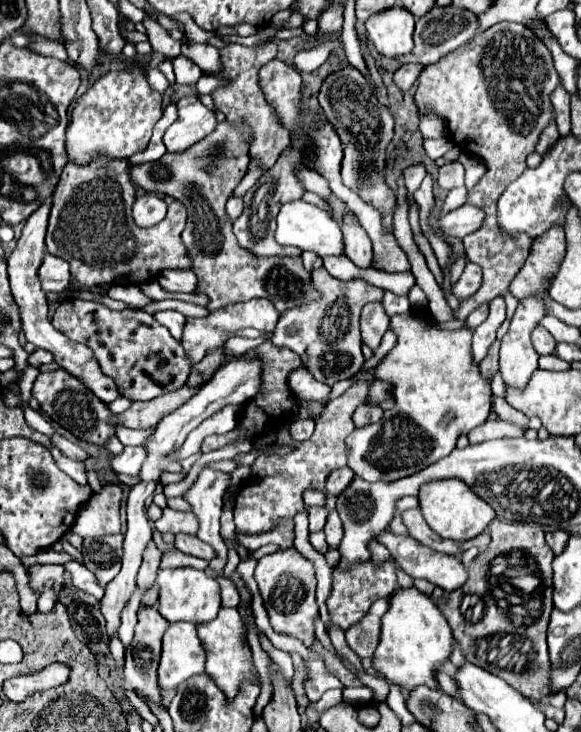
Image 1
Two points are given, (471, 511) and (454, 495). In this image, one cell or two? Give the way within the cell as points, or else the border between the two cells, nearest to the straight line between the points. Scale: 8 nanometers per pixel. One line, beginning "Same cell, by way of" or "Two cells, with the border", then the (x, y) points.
Same cell, by way of (462, 505)

